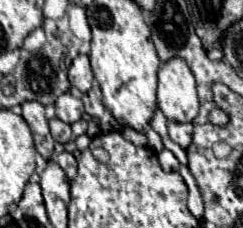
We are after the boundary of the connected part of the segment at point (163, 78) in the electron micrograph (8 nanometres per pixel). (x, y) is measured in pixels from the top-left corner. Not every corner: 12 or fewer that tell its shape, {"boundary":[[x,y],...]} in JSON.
{"boundary":[[181,58],[159,68],[157,104],[167,120],[199,114],[195,78]]}

